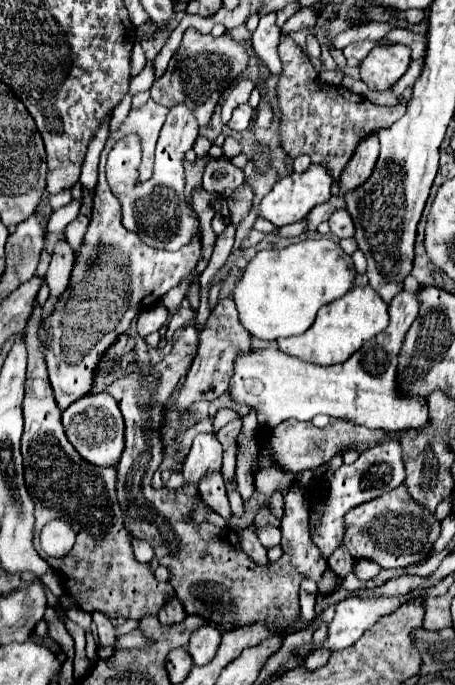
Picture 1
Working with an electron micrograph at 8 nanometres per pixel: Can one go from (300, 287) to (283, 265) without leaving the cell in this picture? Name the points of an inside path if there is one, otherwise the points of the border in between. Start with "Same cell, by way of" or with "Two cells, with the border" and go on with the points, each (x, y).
Same cell, by way of (287, 278)

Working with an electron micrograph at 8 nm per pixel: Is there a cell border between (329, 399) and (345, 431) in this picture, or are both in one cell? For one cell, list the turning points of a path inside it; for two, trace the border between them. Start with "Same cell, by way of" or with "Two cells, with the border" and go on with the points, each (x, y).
Two cells, with the border (331, 419), (345, 418), (346, 420), (356, 422), (356, 424), (361, 424), (367, 426), (368, 428), (384, 429), (393, 433)

